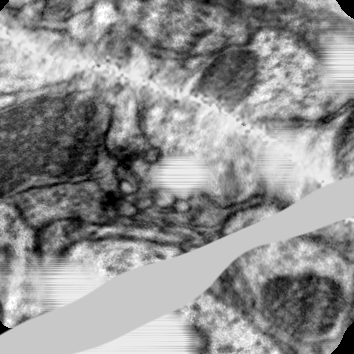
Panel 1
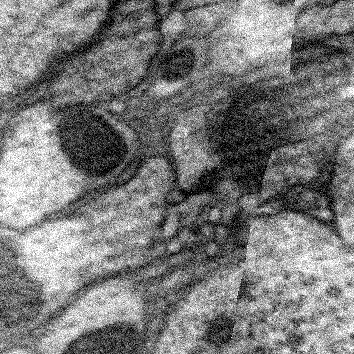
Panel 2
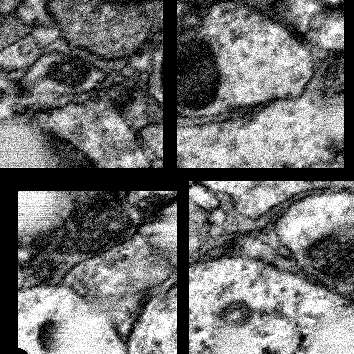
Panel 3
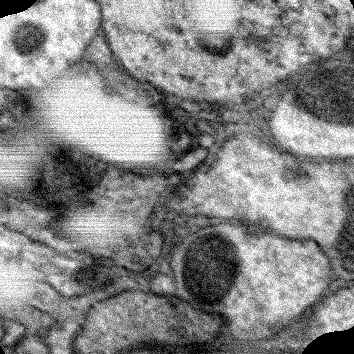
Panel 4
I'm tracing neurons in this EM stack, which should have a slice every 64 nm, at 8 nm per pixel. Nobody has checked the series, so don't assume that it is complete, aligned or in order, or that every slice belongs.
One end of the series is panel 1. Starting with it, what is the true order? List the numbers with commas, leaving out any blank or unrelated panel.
1, 2, 3, 4

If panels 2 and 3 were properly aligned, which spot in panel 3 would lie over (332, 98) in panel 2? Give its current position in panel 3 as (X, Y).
(42, 246)

